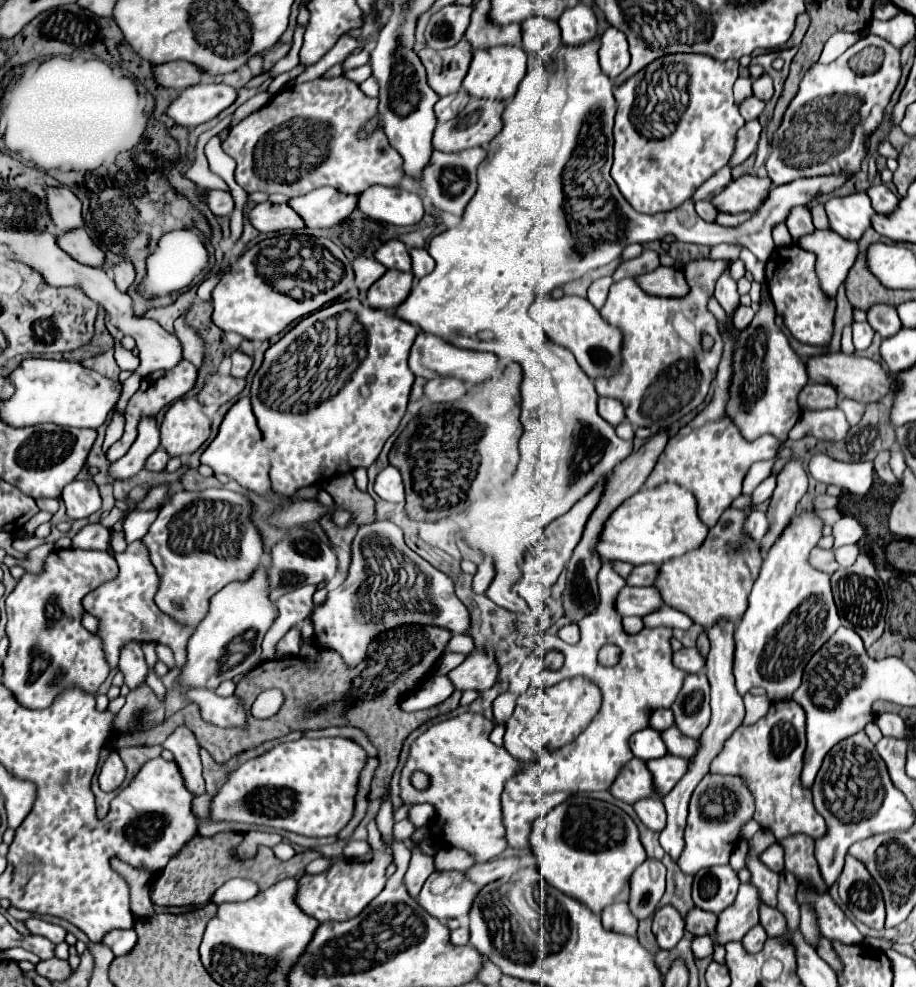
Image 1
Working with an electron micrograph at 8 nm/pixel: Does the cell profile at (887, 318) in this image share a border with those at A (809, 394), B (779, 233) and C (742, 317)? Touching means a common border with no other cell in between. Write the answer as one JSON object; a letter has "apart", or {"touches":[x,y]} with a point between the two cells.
{"A":"apart","B":"apart","C":"apart"}

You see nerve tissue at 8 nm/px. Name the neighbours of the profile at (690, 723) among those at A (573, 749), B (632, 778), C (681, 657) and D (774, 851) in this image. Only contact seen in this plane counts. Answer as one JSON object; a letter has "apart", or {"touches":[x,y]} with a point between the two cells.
{"A":{"touches":[678,692]},"B":"apart","C":{"touches":[694,673]},"D":"apart"}

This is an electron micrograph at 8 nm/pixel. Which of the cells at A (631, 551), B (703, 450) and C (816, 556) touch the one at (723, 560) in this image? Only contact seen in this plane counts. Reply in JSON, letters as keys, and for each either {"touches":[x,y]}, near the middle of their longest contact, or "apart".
{"A":{"touches":[688,550]},"B":{"touches":[719,517]},"C":"apart"}

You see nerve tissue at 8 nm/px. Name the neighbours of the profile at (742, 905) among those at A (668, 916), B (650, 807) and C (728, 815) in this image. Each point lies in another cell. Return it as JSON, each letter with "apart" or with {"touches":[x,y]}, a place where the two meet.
{"A":"apart","B":"apart","C":"apart"}

